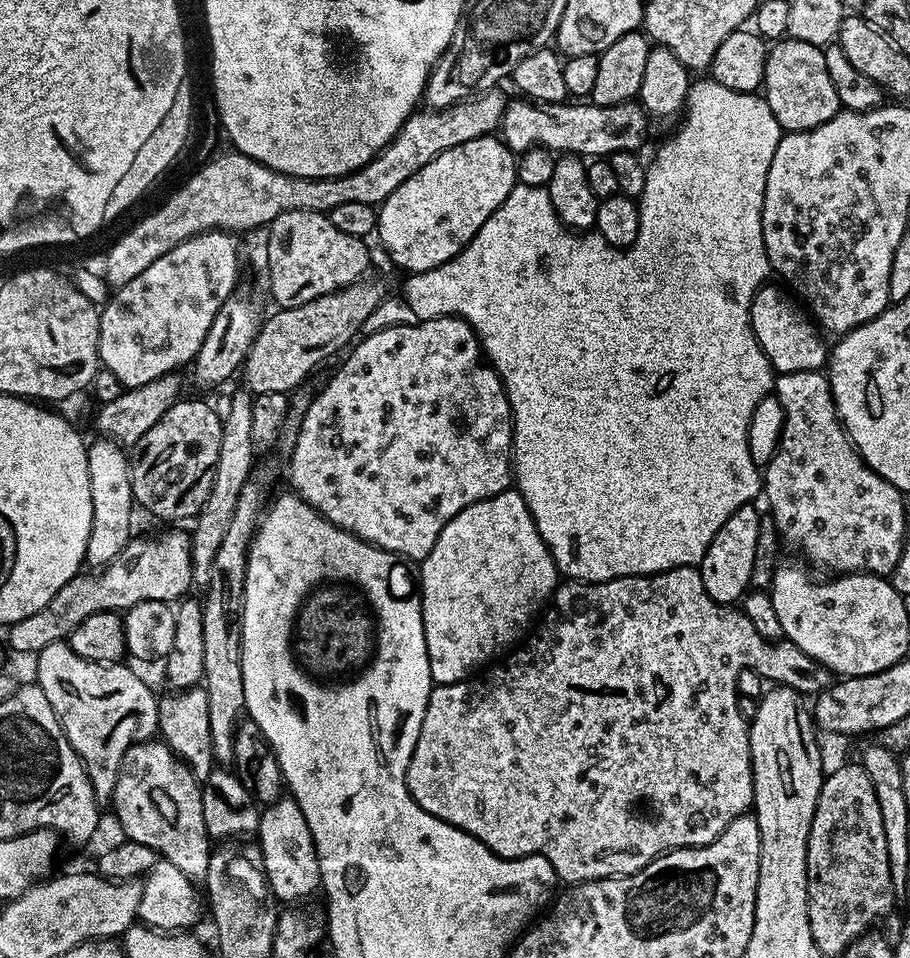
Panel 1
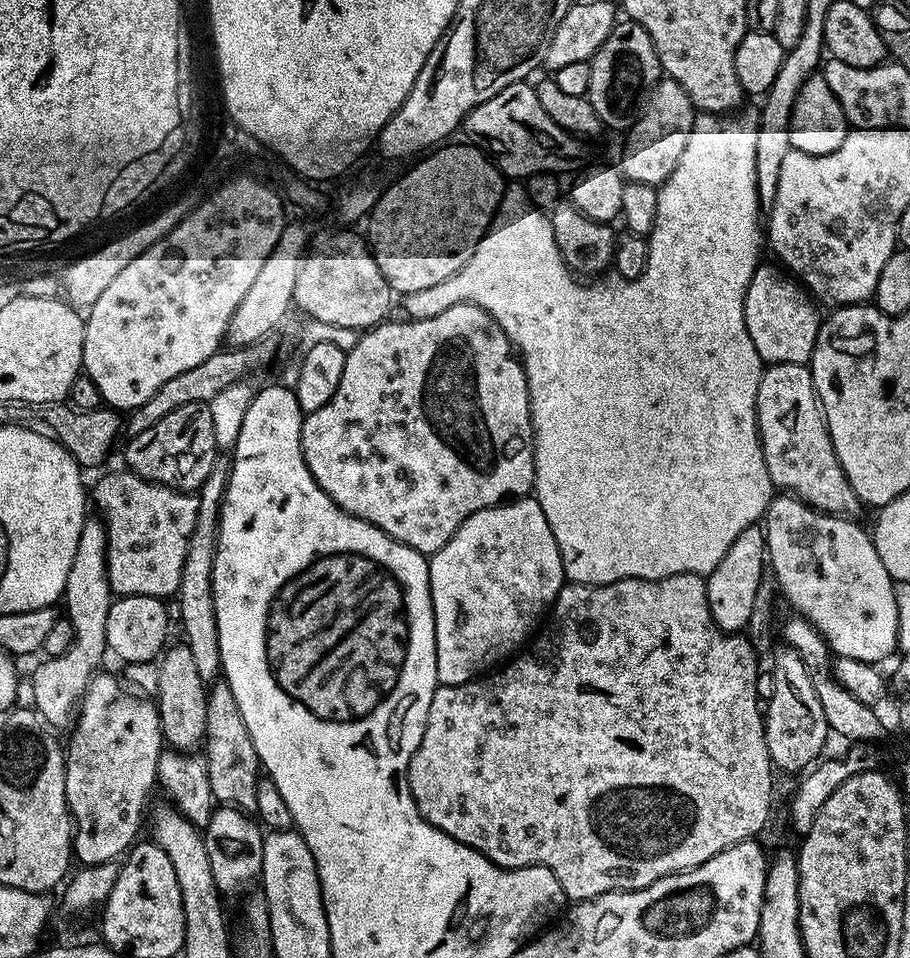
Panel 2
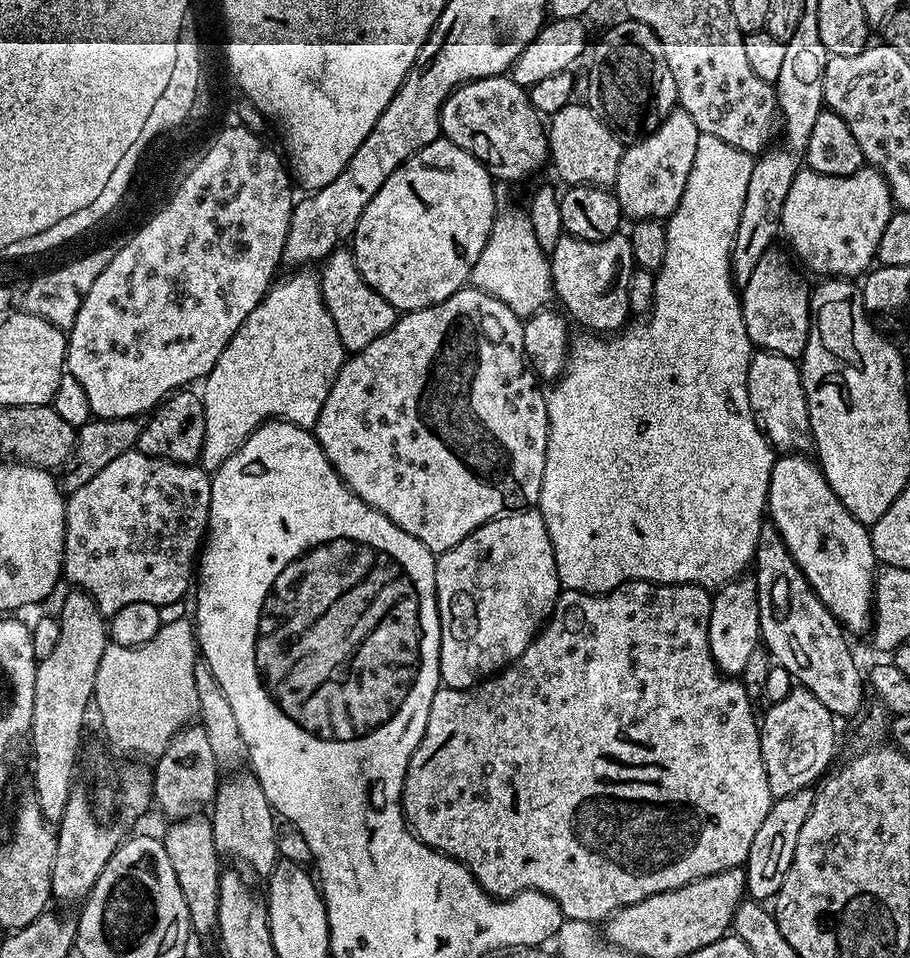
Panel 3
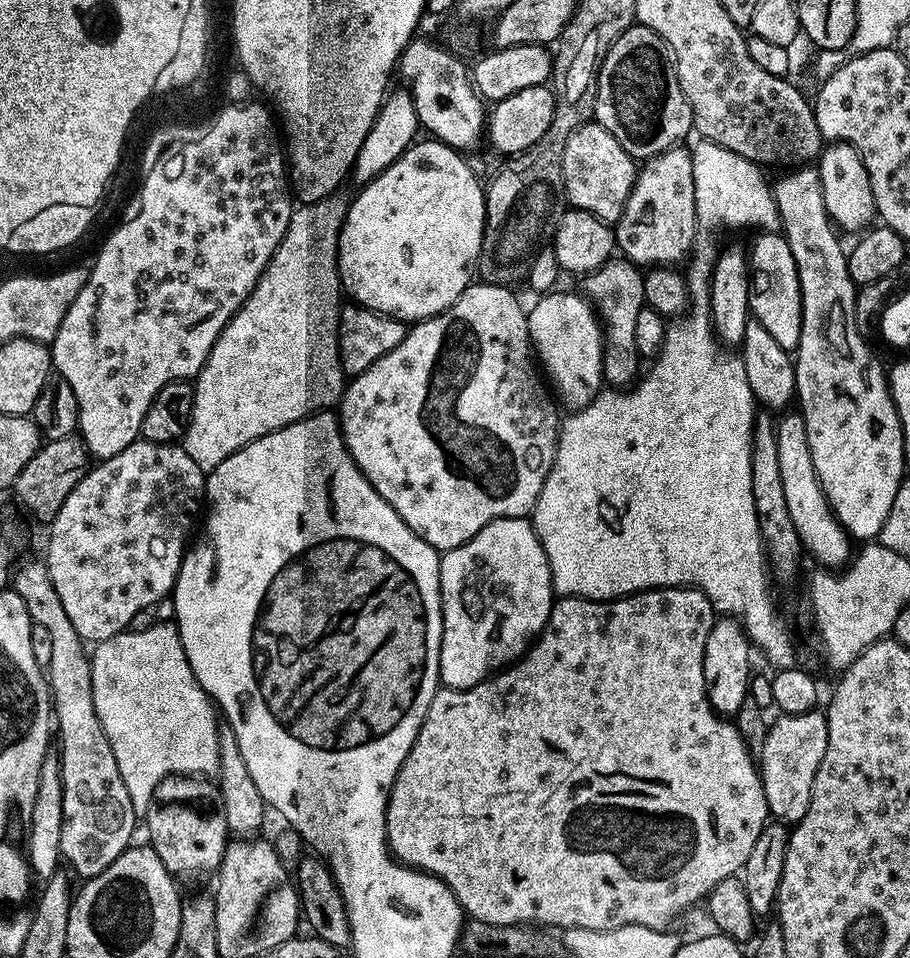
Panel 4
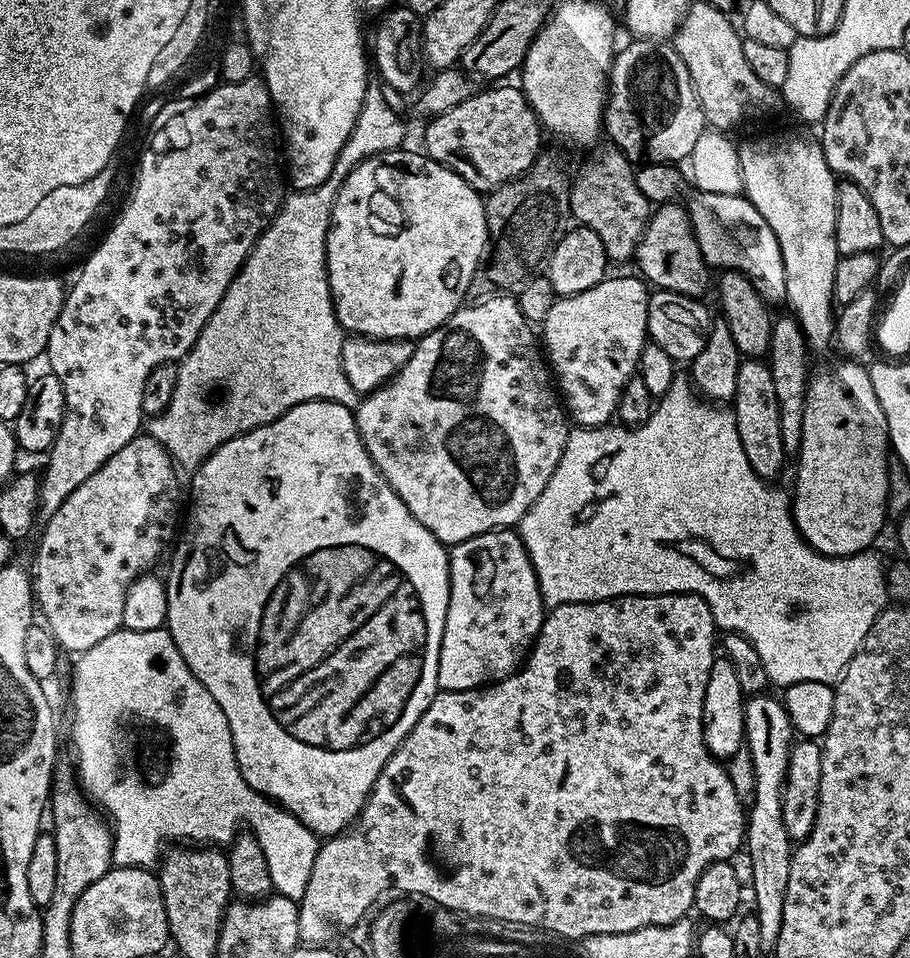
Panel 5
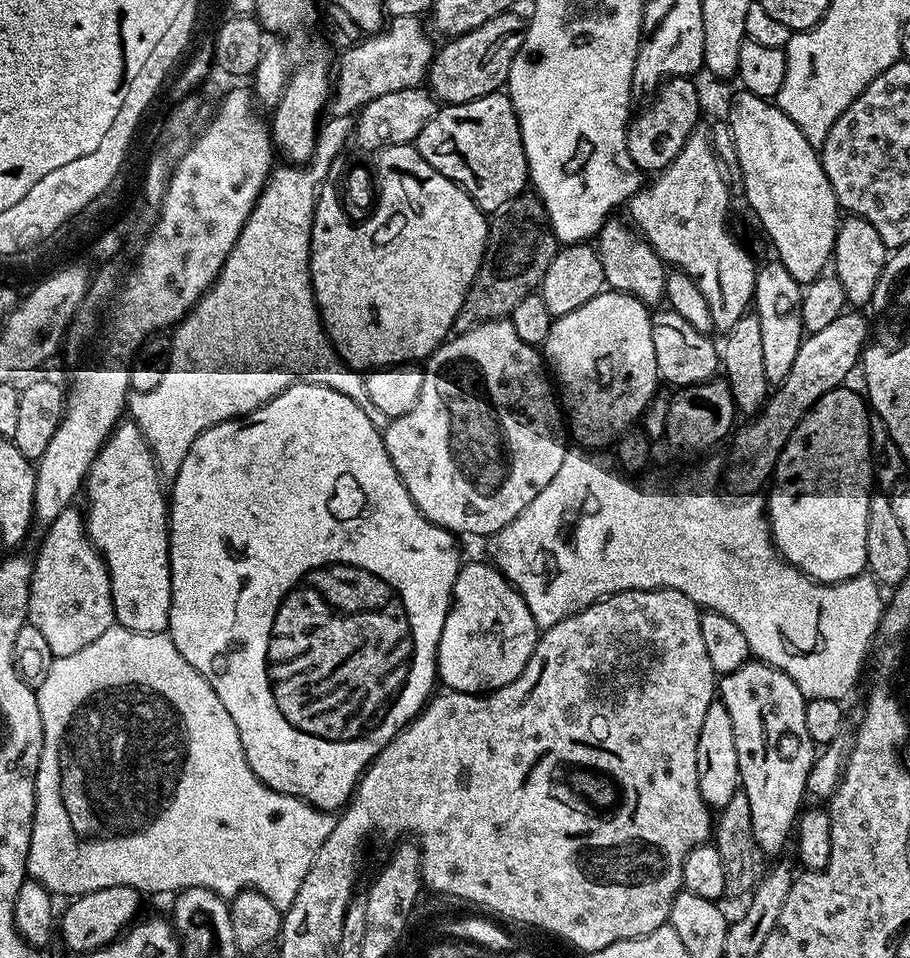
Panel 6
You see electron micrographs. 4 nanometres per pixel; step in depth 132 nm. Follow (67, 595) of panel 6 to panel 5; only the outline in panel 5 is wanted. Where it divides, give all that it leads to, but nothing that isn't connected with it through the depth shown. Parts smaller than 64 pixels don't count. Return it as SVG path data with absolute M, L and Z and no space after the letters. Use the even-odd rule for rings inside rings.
M138 434L133 440L126 442L126 446L122 446L122 450L118 450L118 454L114 454L114 458L110 458L98 470L94 470L94 474L90 474L90 478L86 478L86 482L82 482L82 486L78 486L78 490L74 490L74 494L70 494L70 498L66 498L66 502L62 502L62 506L58 506L58 510L54 510L54 514L49 520L43 521L44 533L41 534L40 545L36 548L36 565L31 565L30 568L31 575L34 577L32 581L34 604L39 615L40 612L44 615L42 617L43 623L52 631L56 643L65 653L79 654L85 652L94 646L98 646L98 642L102 642L102 638L110 638L110 634L121 631L122 610L126 606L126 594L130 590L130 586L151 569L148 567L163 554L164 547L166 547L166 552L177 535L178 524L176 528L176 519L179 516L181 519L182 516L182 508L180 512L179 475L181 476L181 473L172 460L172 455L165 450L162 442L158 442L153 436L147 434Z

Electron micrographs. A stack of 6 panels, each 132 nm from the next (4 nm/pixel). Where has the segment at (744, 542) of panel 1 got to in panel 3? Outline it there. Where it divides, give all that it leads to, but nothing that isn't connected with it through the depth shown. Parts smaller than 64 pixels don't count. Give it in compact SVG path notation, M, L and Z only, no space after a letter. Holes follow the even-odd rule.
M741 574L729 584L715 589L712 609L708 615L708 641L716 667L726 677L739 677L749 661L749 655L762 644L755 575Z

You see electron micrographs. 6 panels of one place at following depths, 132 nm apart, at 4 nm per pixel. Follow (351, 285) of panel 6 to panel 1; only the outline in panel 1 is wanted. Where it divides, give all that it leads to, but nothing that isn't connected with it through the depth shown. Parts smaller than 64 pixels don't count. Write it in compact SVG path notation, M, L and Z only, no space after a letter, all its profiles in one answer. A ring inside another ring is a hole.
M495 135L474 138L474 142L462 142L462 146L454 146L454 150L446 150L442 154L438 154L438 158L426 162L426 166L422 166L422 170L418 170L418 174L410 174L410 178L406 178L406 182L402 182L402 186L398 186L398 190L394 190L394 194L390 194L390 198L386 198L384 203L379 205L375 231L378 235L380 234L380 240L384 243L384 248L388 251L389 258L398 267L405 268L405 273L408 274L434 270L438 266L450 262L475 238L478 230L486 222L486 218L490 218L490 214L494 214L494 210L498 210L502 206L502 202L506 202L510 190L518 182L516 179L517 167L517 157L508 149L503 139L497 138Z

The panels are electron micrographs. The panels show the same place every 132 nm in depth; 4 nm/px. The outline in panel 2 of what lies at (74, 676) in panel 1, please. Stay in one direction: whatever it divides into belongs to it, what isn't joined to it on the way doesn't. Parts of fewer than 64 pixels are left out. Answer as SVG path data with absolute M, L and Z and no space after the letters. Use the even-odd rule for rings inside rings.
M97 674L92 677L92 681L88 683L88 689L84 691L84 696L80 700L80 707L78 709L78 715L74 721L74 727L71 729L70 735L72 737L69 740L66 740L66 802L68 803L68 811L72 814L72 822L74 825L74 831L72 834L72 851L74 853L75 859L79 861L81 865L90 865L90 864L98 864L98 863L110 863L115 861L117 858L123 857L125 853L131 849L132 845L137 843L138 837L136 836L140 832L140 823L145 823L146 820L146 809L149 807L150 799L148 800L148 795L151 794L152 788L153 792L154 789L157 787L156 782L156 771L158 770L158 758L160 757L162 751L162 737L160 735L160 714L156 711L156 705L153 703L151 699L145 698L143 695L137 694L135 691L129 690L123 683L122 685L119 684L118 681L115 680L112 676L103 676L103 674Z

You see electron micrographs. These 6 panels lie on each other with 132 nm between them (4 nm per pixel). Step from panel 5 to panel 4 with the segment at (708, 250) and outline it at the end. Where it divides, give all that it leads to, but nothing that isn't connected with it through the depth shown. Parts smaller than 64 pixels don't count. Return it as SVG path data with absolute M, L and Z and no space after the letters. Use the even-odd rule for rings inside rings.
M762 234L749 247L751 268L751 315L764 326L783 349L795 351L801 338L801 288L797 264L790 253L789 242L776 234Z

